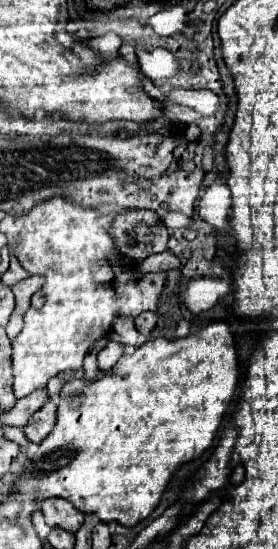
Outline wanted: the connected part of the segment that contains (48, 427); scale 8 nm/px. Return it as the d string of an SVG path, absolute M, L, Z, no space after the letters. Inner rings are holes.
M48 401L42 409L38 409L32 415L32 423L30 421L26 423L24 435L28 437L28 441L40 443L54 429L54 423L56 423L56 405Z

